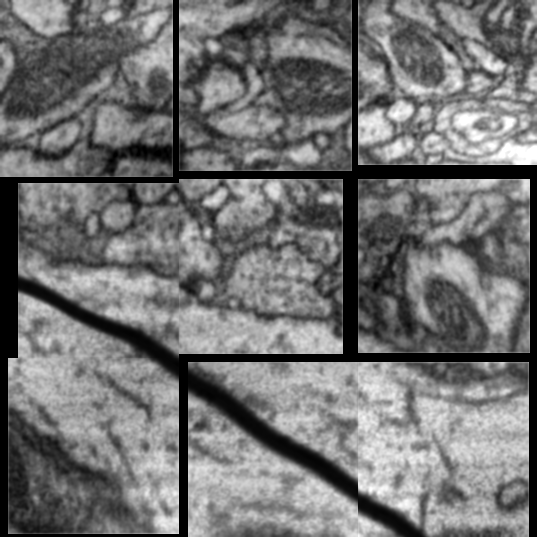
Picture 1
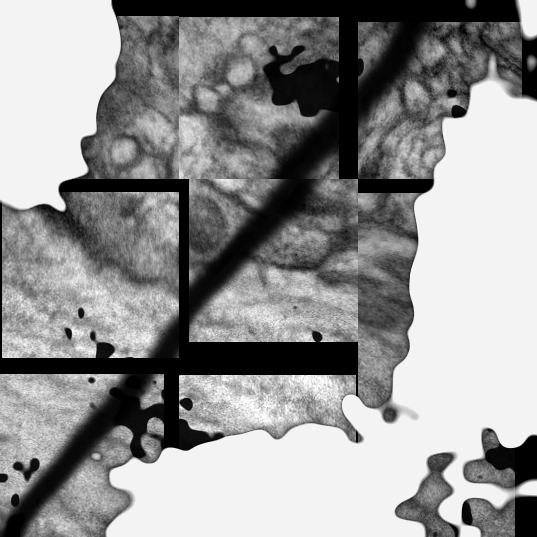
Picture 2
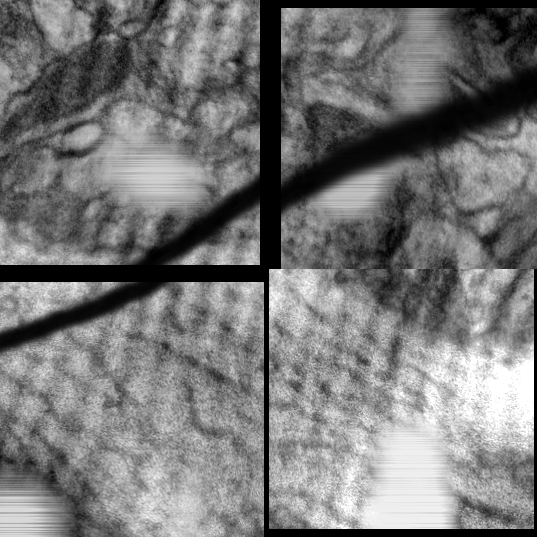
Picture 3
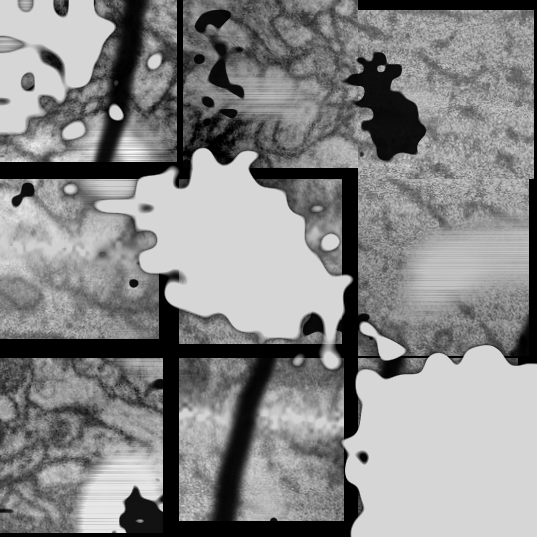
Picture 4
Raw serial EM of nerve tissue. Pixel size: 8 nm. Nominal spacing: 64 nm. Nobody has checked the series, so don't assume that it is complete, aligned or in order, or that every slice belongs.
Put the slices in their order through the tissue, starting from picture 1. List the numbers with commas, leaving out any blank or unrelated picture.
1, 3, 2, 4

